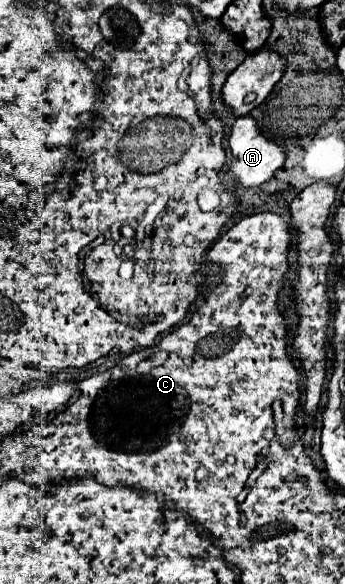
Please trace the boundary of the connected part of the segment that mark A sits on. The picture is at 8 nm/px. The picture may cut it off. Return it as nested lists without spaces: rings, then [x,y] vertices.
[[[246,115],[246,117],[240,117],[234,121],[232,129],[230,129],[230,135],[228,135],[228,147],[230,147],[230,153],[232,153],[232,163],[230,163],[230,169],[228,169],[228,175],[236,181],[236,185],[242,185],[242,187],[260,187],[262,183],[266,183],[274,171],[284,163],[284,149],[272,141],[268,141],[256,127],[256,121]]]

